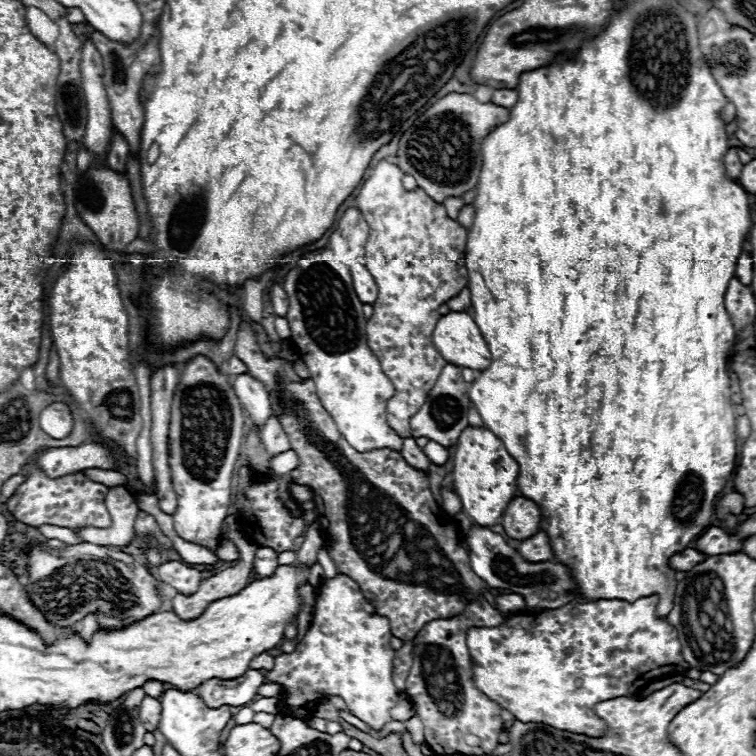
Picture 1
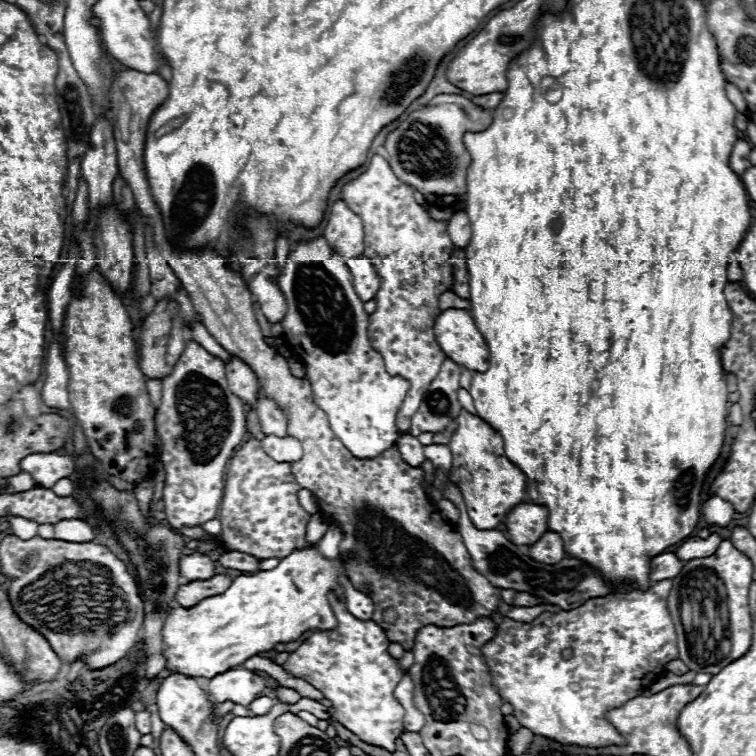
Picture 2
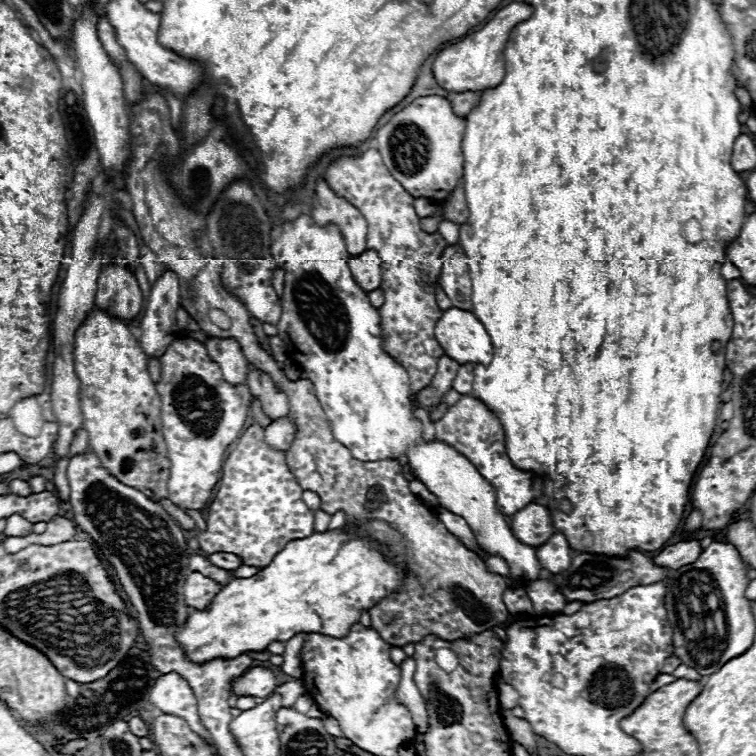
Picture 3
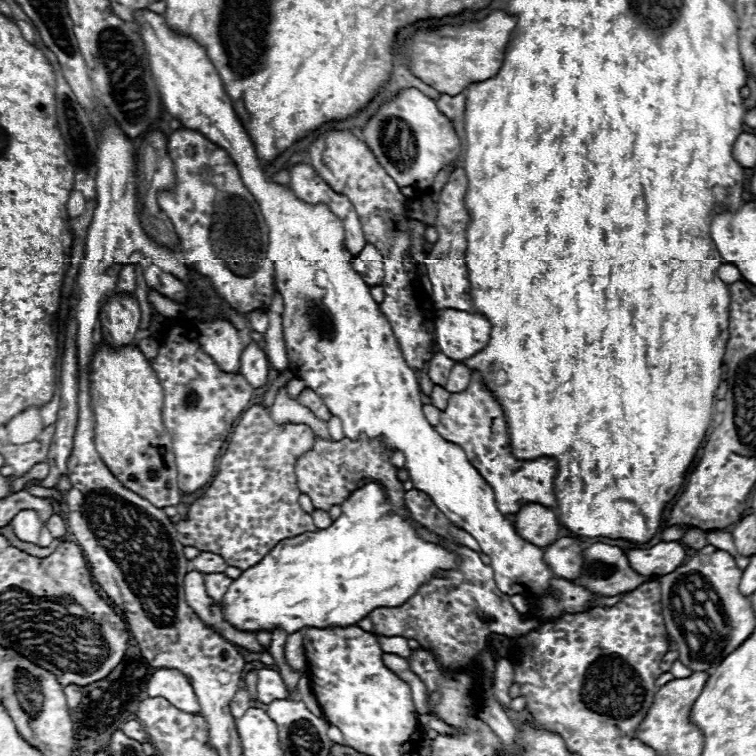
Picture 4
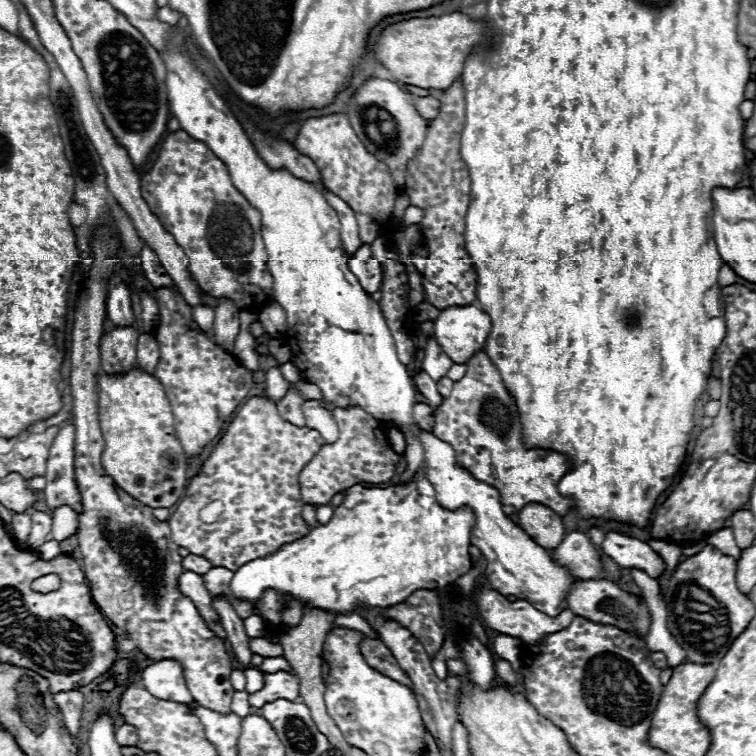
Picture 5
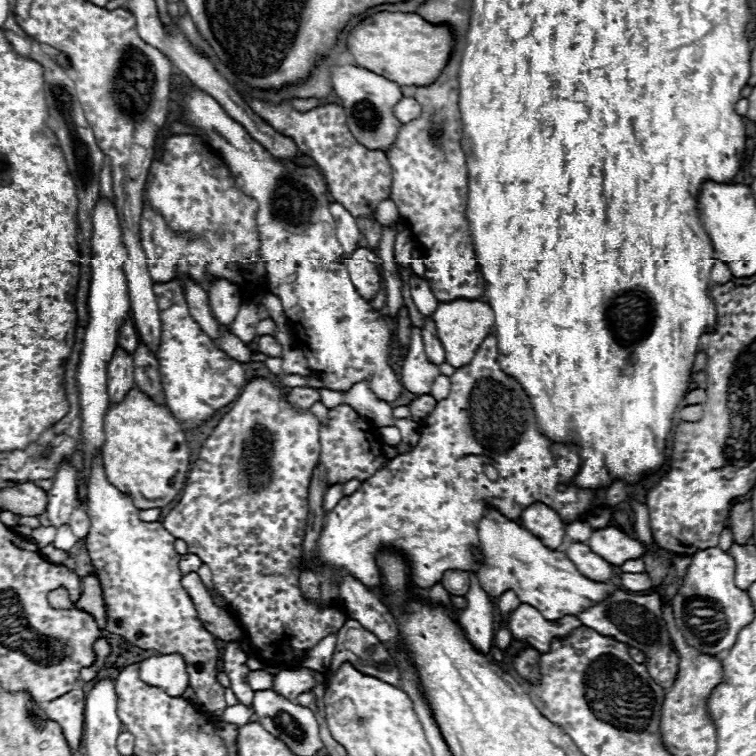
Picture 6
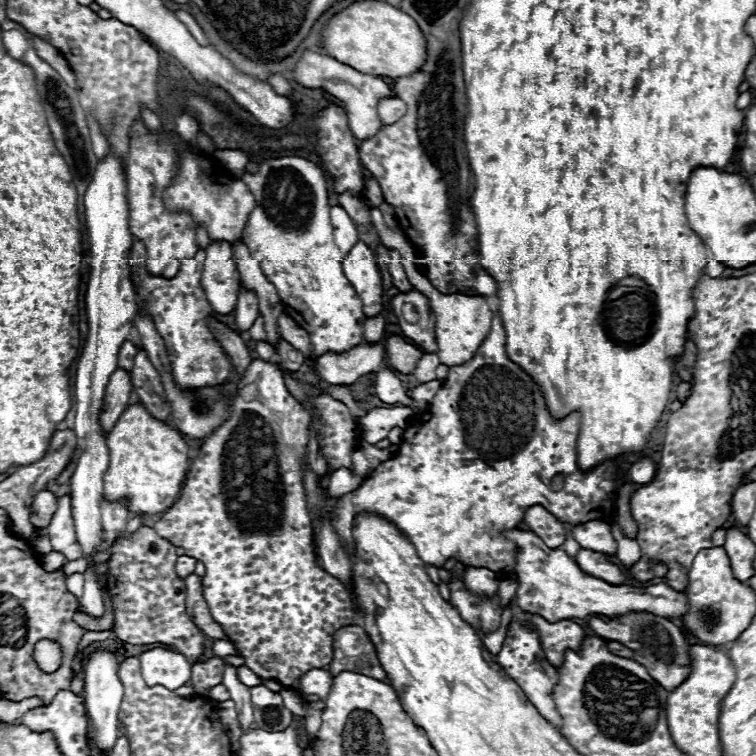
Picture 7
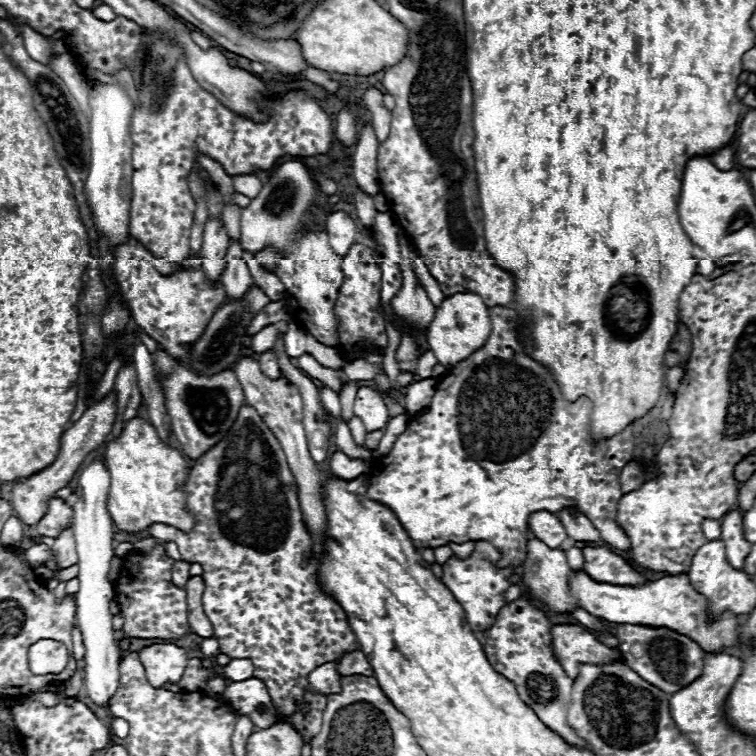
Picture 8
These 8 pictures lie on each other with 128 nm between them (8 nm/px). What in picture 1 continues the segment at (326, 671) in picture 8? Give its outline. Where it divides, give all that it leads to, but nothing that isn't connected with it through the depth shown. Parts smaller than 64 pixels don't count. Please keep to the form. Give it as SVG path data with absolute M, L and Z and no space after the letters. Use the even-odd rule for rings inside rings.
M250 668L240 678L232 678L232 680L212 678L208 682L200 684L196 690L210 708L218 708L224 704L242 706L242 704L254 700L254 696L262 684L264 684L262 672Z

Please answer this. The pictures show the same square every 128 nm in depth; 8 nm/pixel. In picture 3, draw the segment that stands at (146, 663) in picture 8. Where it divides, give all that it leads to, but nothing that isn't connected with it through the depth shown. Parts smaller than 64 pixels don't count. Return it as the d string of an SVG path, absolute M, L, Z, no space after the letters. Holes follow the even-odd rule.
M176 672L162 674L150 690L150 702L166 714L176 714L176 716L184 718L186 724L190 726L190 730L198 732L212 746L208 730L200 722L194 692L180 674L176 674Z

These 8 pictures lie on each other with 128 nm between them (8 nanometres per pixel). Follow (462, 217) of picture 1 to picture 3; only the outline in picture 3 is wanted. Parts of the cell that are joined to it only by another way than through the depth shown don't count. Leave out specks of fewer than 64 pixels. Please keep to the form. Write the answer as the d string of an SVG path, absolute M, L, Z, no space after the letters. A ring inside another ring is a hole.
M442 220L440 224L438 224L438 230L436 230L448 244L456 244L458 242L458 232L460 232L460 228L456 226L456 224L452 224L452 222L448 222L448 220Z

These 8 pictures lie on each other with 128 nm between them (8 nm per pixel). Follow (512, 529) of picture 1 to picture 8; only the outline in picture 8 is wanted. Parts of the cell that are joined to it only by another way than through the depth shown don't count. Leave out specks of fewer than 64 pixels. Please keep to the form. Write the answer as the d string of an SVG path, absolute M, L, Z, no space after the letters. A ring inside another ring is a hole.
M546 510L530 514L528 526L530 526L532 534L538 540L542 540L544 544L548 544L550 548L558 548L568 538L562 522L558 520L558 516L554 516L552 512L546 512Z

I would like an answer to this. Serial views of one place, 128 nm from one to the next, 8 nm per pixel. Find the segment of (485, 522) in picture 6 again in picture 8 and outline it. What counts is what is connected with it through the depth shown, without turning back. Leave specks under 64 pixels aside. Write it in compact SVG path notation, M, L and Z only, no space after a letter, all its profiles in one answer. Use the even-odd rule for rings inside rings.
M538 538L528 540L528 554L522 570L524 590L552 612L572 612L576 606L582 606L586 612L608 622L676 630L692 638L704 652L724 652L734 646L744 648L738 618L726 610L720 618L708 620L708 600L692 588L686 574L664 576L644 586L604 584L592 580L586 572L572 572L566 562L566 552L560 548L550 548Z

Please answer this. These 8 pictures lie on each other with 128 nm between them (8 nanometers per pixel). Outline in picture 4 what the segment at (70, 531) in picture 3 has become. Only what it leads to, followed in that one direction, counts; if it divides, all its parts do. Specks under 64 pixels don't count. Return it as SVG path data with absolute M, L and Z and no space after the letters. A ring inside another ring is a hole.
M52 514L52 518L48 518L48 522L44 522L44 526L50 530L50 534L54 538L66 536L66 524L64 524L64 520L58 514Z

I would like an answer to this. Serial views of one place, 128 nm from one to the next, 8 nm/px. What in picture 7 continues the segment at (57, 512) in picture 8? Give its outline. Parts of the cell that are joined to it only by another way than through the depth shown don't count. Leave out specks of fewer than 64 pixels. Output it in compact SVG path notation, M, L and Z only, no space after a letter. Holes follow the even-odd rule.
M42 490L34 498L34 506L32 506L32 514L30 514L32 526L36 530L48 528L48 522L52 520L54 512L56 512L56 494L50 492L50 490Z

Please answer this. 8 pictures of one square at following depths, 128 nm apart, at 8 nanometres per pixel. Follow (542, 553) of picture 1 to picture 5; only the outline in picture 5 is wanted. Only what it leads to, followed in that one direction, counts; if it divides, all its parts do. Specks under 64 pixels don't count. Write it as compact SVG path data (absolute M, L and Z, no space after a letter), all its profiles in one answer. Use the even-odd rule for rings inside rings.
M570 532L564 536L558 548L552 550L552 556L568 566L572 574L580 580L598 578L602 572L602 562L598 550L590 544L590 538L582 532Z

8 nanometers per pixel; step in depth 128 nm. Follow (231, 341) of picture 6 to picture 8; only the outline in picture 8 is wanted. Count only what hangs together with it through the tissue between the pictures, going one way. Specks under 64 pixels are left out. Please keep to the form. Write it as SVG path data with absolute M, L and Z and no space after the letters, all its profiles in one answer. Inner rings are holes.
M268 350L268 352L260 354L258 362L260 362L260 370L262 370L262 374L266 374L266 376L268 376L268 378L272 378L272 380L280 378L278 356L276 356L276 352L274 352L274 350ZM244 404L222 442L196 460L186 480L186 494L188 510L196 520L194 530L184 534L172 526L156 524L148 534L158 540L176 542L184 562L202 566L206 584L202 604L212 622L220 652L230 658L252 660L254 678L260 678L268 686L272 706L276 706L276 718L288 722L306 744L318 734L326 706L326 696L310 688L308 674L320 664L340 660L346 652L358 650L358 642L344 610L318 588L314 574L318 562L314 560L310 532L302 520L294 476L280 442L252 406Z

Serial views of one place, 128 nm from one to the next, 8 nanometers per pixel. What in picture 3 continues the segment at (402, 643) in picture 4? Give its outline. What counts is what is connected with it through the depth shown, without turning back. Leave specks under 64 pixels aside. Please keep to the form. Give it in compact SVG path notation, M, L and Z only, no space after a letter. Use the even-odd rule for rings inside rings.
M408 656L402 664L400 664L400 684L397 690L396 698L398 702L404 704L412 716L414 716L414 724L416 724L416 732L423 734L427 732L429 727L429 718L426 713L426 705L424 698L418 692L418 688L414 682L414 658Z

